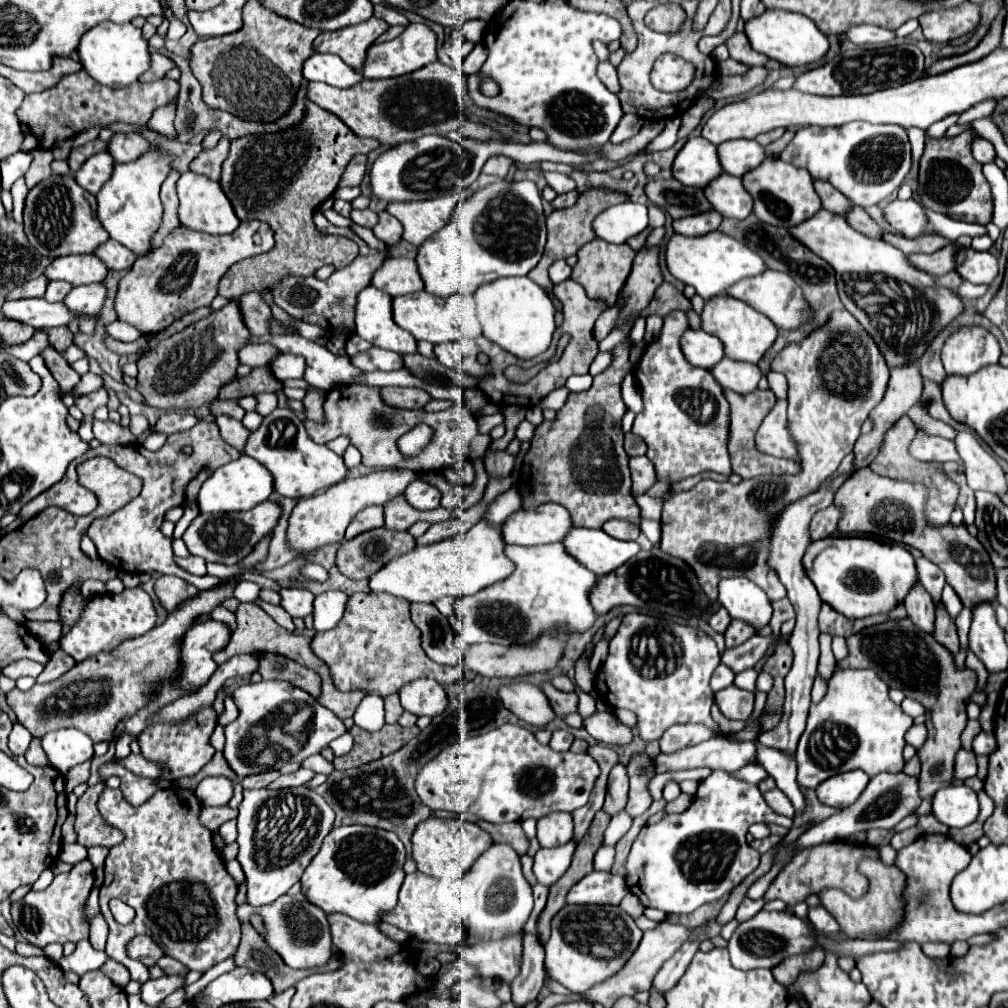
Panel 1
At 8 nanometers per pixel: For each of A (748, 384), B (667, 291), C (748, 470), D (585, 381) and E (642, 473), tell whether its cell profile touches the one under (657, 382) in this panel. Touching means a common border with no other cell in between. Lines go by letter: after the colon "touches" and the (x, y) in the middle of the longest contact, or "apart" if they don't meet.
A: touches (715, 379)
B: touches (673, 310)
C: touches (728, 430)
D: apart
E: touches (653, 465)

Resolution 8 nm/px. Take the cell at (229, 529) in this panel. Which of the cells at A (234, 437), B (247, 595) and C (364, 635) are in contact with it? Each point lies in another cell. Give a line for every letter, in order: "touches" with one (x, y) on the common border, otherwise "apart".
A: apart
B: apart
C: apart

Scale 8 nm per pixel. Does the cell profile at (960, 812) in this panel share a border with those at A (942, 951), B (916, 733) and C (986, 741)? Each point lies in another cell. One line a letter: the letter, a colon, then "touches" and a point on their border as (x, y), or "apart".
A: apart
B: apart
C: apart

